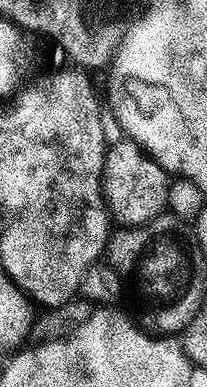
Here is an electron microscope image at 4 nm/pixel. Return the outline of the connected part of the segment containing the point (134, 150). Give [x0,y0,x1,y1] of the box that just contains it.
[103,140,169,226]

